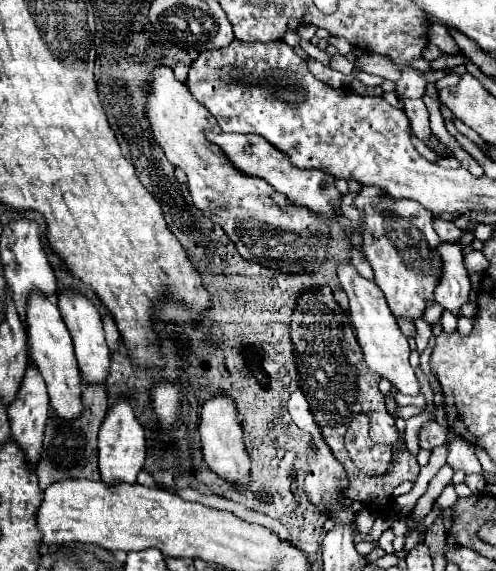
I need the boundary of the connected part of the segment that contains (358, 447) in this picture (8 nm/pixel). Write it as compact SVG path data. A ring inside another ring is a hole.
M358 414L346 432L346 450L354 464L370 476L386 472L392 448L388 444L374 444L369 434L370 422L366 414Z

